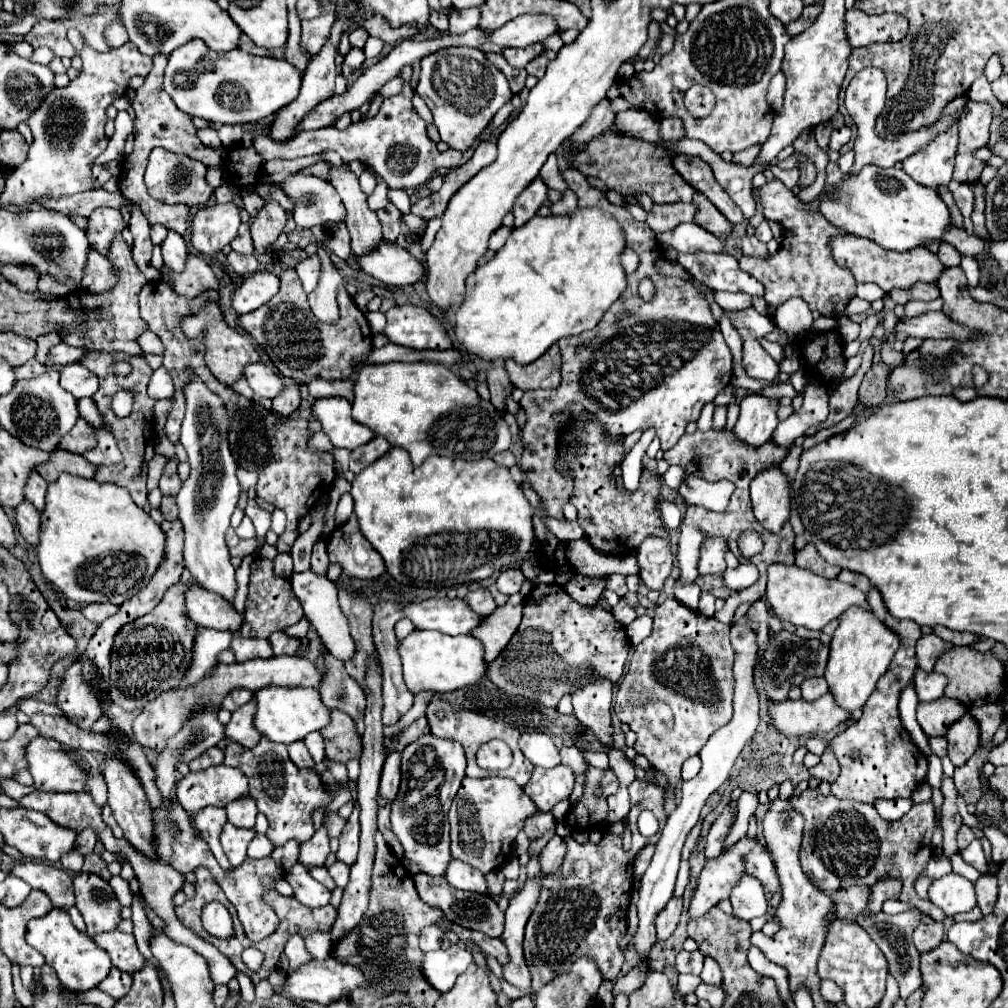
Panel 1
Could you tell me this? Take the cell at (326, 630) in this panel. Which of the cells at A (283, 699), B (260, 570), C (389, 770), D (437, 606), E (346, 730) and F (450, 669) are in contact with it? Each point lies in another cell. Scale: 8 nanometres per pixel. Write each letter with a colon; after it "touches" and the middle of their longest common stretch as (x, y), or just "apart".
A: apart
B: touches (296, 598)
C: apart
D: apart
E: apart
F: apart

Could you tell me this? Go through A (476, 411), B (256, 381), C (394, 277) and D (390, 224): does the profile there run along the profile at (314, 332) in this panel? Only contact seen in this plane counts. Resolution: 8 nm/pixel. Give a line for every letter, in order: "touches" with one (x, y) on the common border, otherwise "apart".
A: touches (358, 368)
B: touches (277, 369)
C: apart
D: apart

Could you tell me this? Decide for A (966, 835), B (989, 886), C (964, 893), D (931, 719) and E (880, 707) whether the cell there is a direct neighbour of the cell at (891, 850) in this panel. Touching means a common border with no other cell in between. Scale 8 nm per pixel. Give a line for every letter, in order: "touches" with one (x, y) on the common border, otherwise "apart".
A: apart
B: apart
C: touches (937, 906)
D: apart
E: touches (850, 799)

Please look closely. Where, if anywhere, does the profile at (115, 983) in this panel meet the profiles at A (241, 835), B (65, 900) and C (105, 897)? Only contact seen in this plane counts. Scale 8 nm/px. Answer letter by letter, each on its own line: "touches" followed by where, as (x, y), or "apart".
A: apart
B: apart
C: apart

